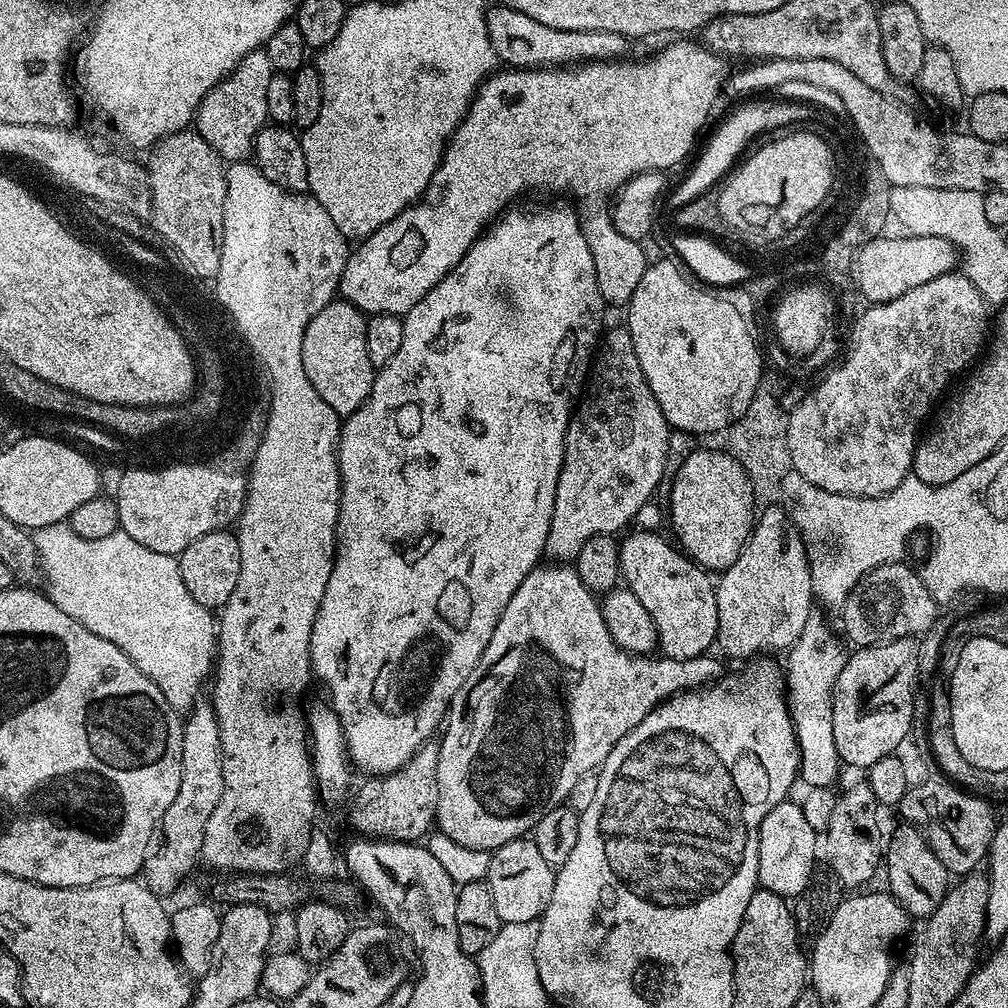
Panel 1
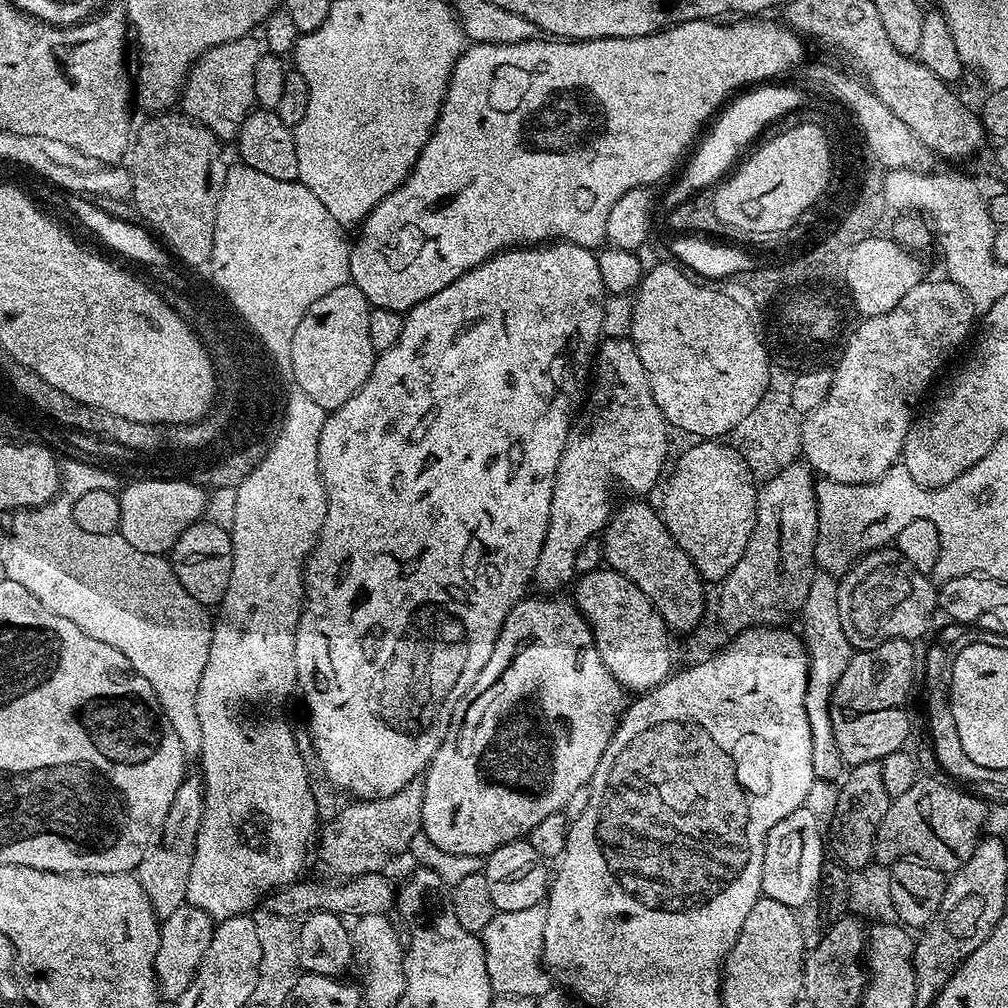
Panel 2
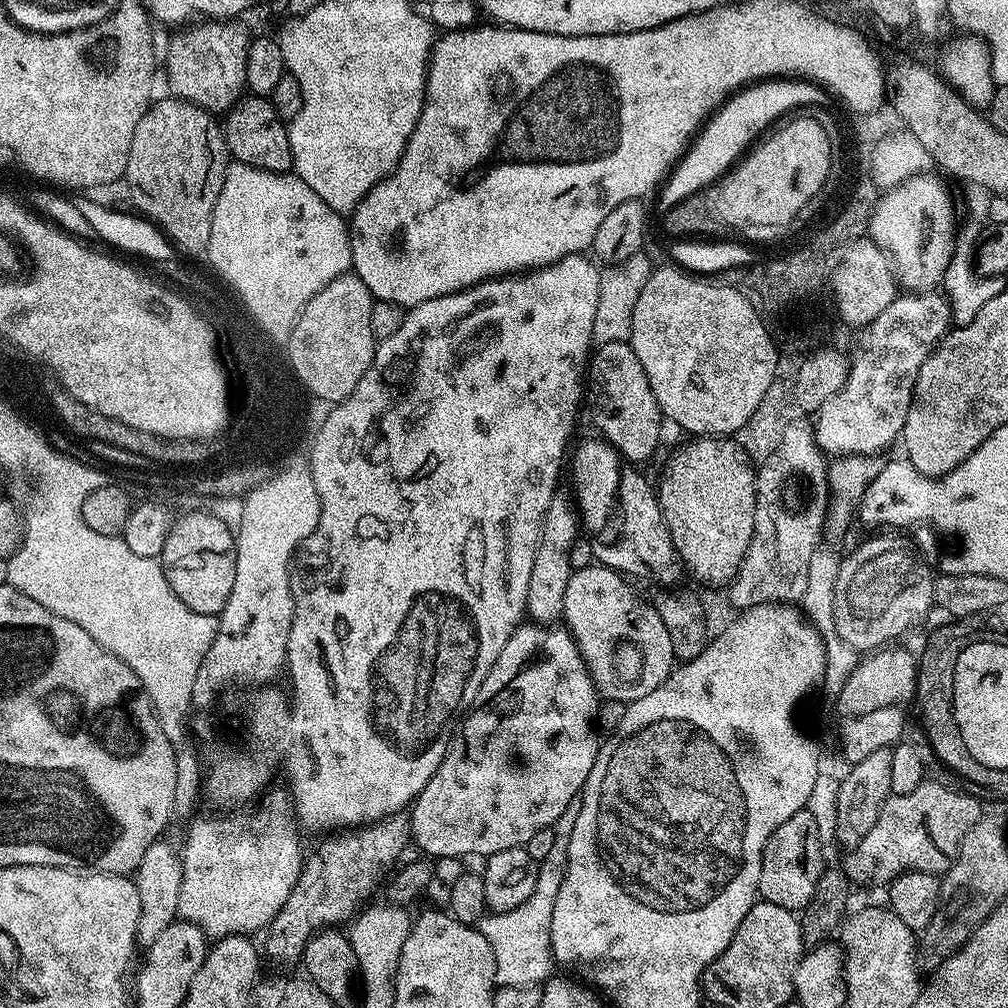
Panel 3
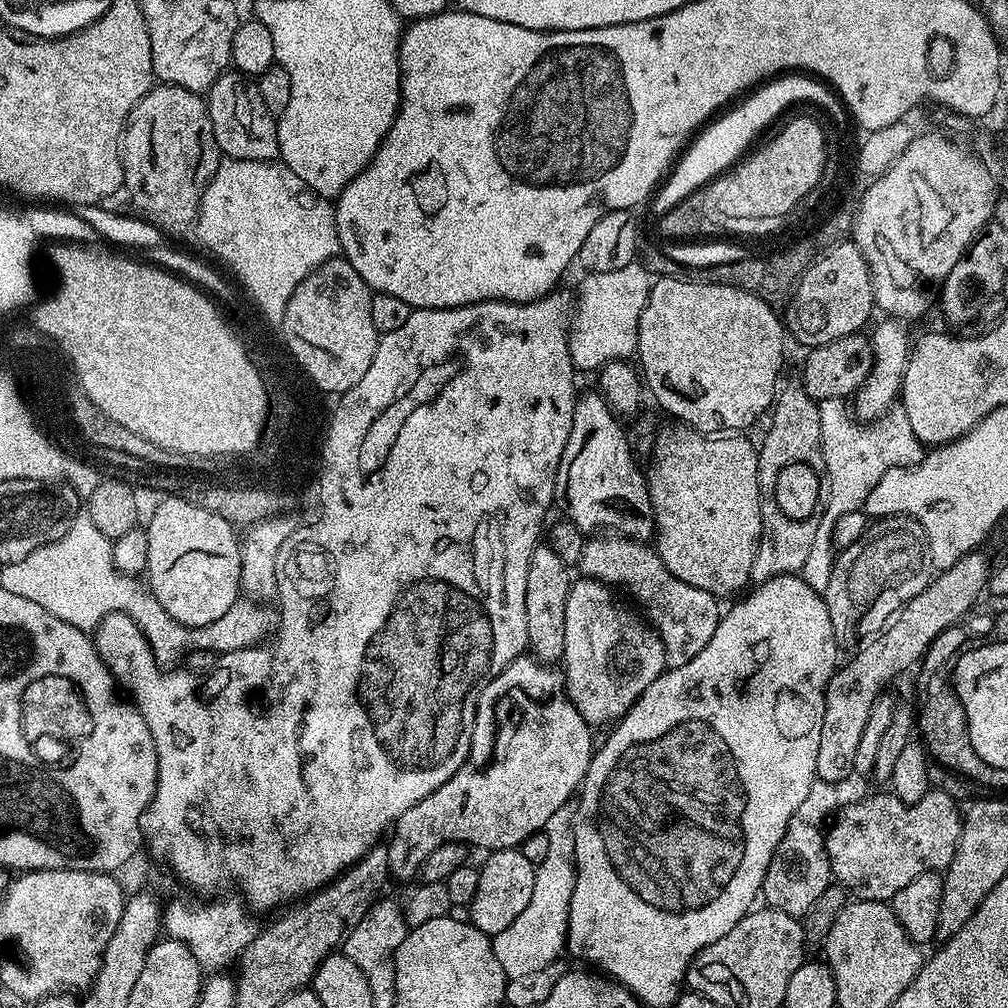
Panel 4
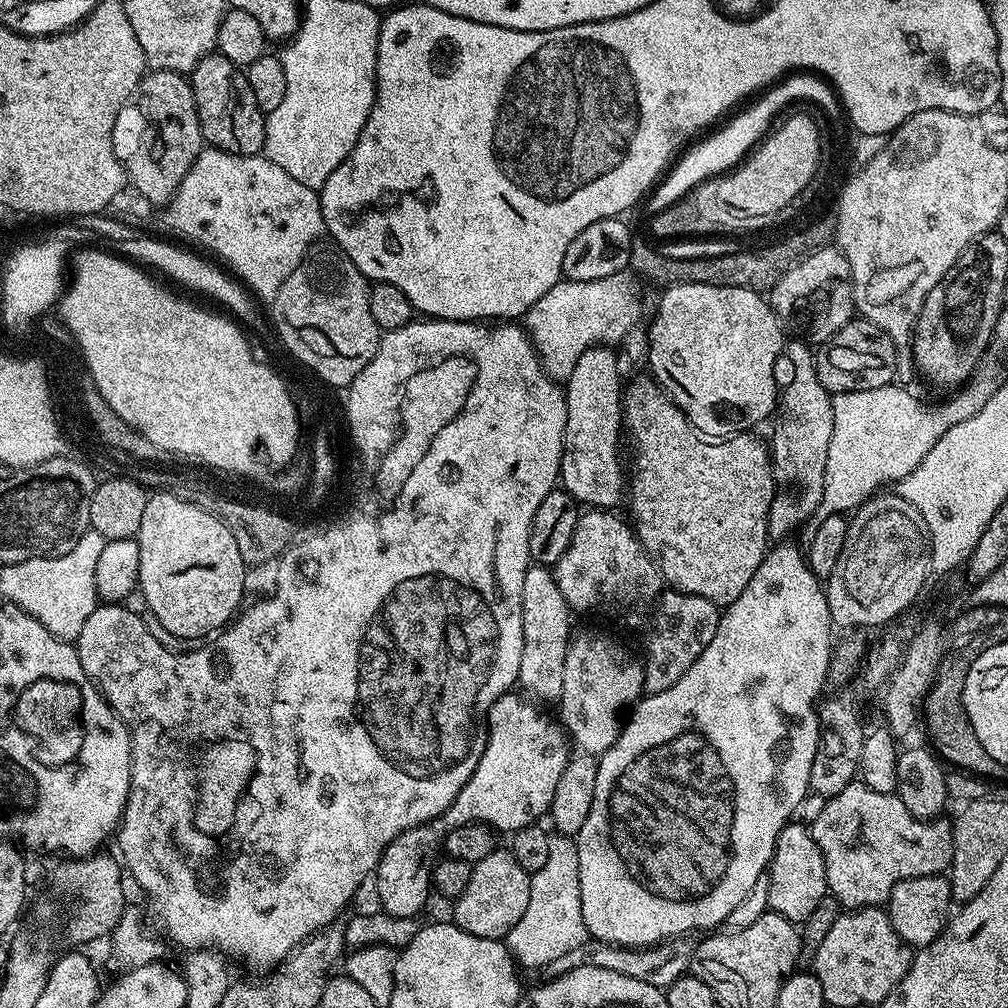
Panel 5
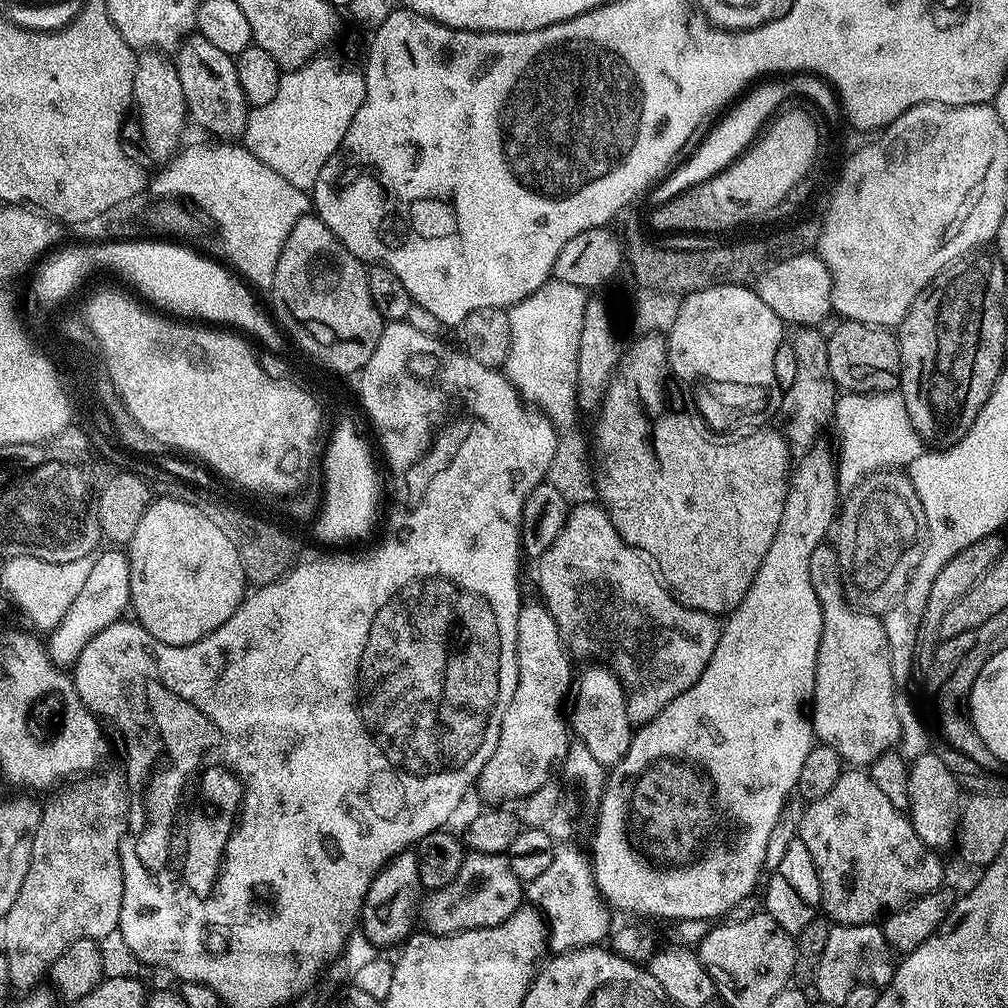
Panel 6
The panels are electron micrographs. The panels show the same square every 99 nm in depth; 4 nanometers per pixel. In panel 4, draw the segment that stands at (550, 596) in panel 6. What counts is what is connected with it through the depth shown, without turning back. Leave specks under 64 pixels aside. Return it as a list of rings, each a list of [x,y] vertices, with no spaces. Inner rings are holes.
[[[615,534],[601,536],[604,536],[601,540],[589,539],[585,543],[579,571],[584,571],[581,573],[585,577],[615,586],[621,593],[629,592],[640,603],[639,611],[646,617],[647,623],[659,634],[664,644],[667,667],[686,666],[686,662],[695,658],[706,642],[714,638],[714,630],[722,615],[721,601],[706,590],[698,590],[698,586],[682,582],[682,578],[674,578],[674,574],[666,570],[655,547]]]

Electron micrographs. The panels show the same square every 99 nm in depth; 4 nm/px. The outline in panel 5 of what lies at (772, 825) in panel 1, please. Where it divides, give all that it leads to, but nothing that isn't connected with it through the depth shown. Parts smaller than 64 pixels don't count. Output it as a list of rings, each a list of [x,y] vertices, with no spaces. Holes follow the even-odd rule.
[[[796,823],[785,824],[778,834],[776,849],[772,852],[772,863],[766,871],[770,880],[769,909],[800,926],[806,918],[810,918],[810,914],[814,914],[818,902],[822,902],[822,898],[829,895],[829,890],[822,850],[818,842],[814,842],[811,831],[803,823]]]

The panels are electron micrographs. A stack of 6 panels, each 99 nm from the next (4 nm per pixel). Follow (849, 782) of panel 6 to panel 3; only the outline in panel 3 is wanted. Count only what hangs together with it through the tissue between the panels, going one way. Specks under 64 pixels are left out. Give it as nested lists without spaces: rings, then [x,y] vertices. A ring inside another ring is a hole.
[[[928,778],[918,790],[910,790],[910,794],[889,796],[874,826],[870,826],[870,834],[866,834],[866,838],[862,838],[842,861],[849,881],[853,885],[887,886],[904,872],[947,872],[956,860],[962,838],[982,815],[979,802],[965,792]]]

